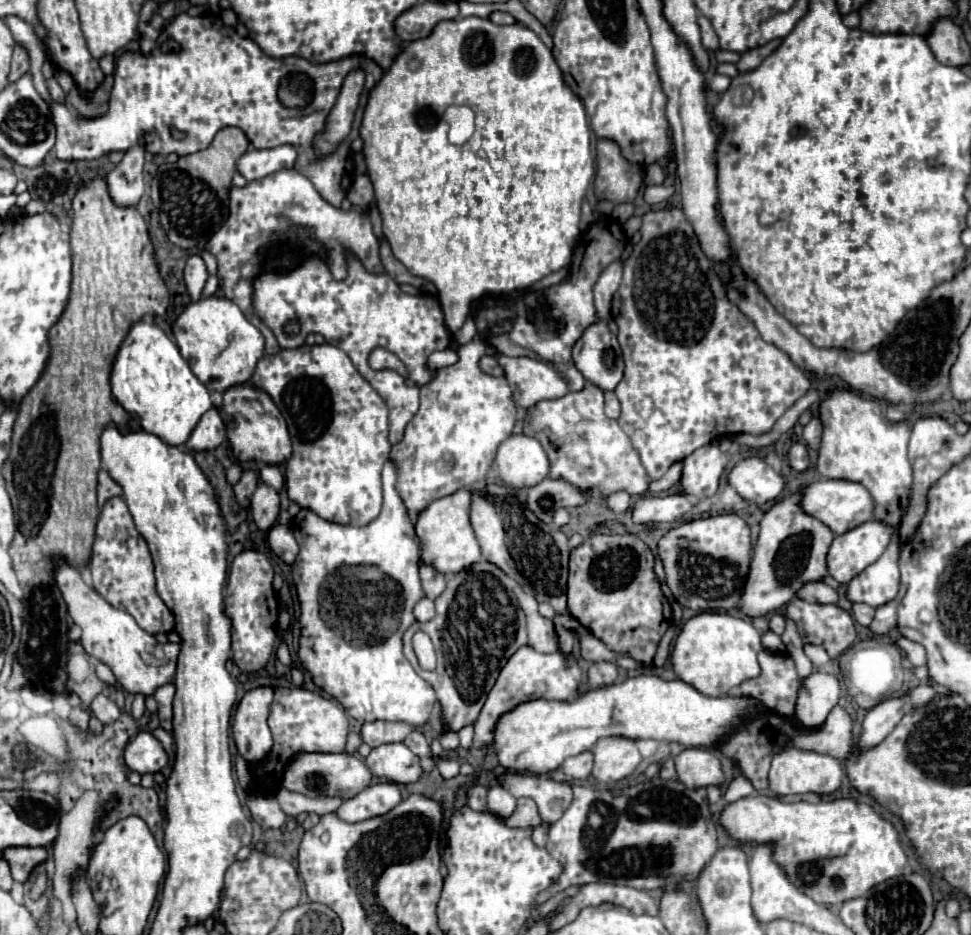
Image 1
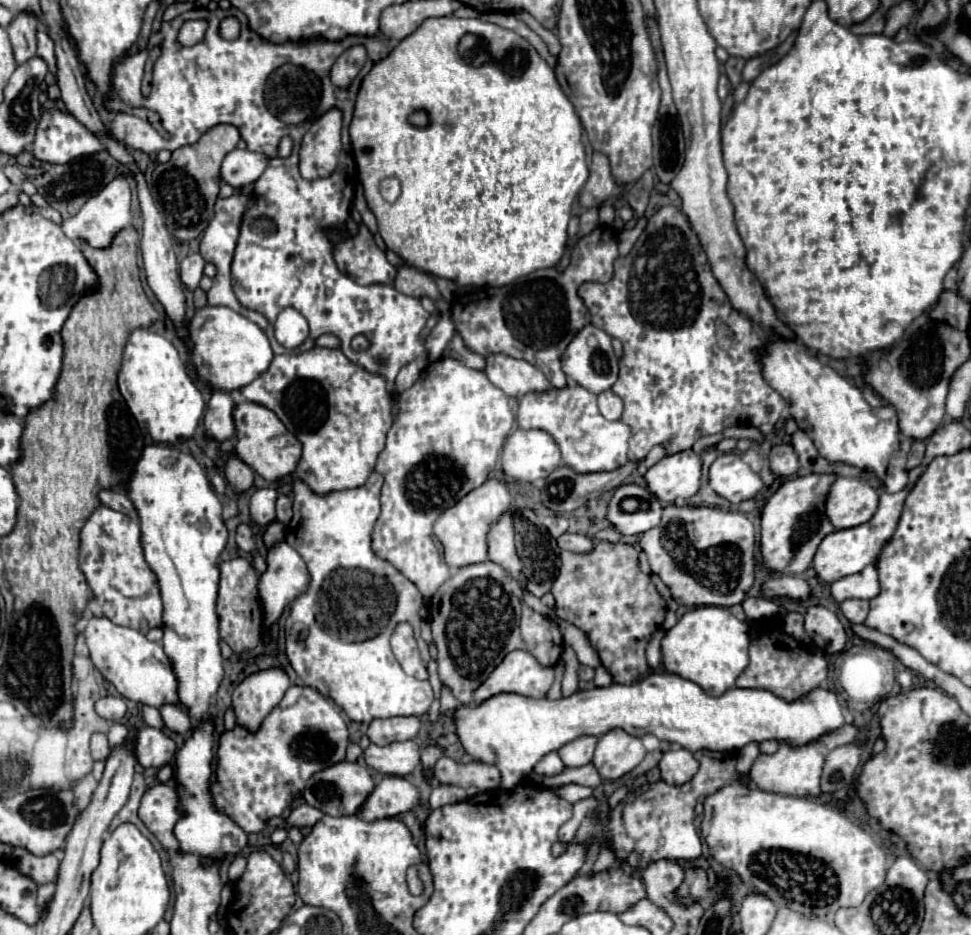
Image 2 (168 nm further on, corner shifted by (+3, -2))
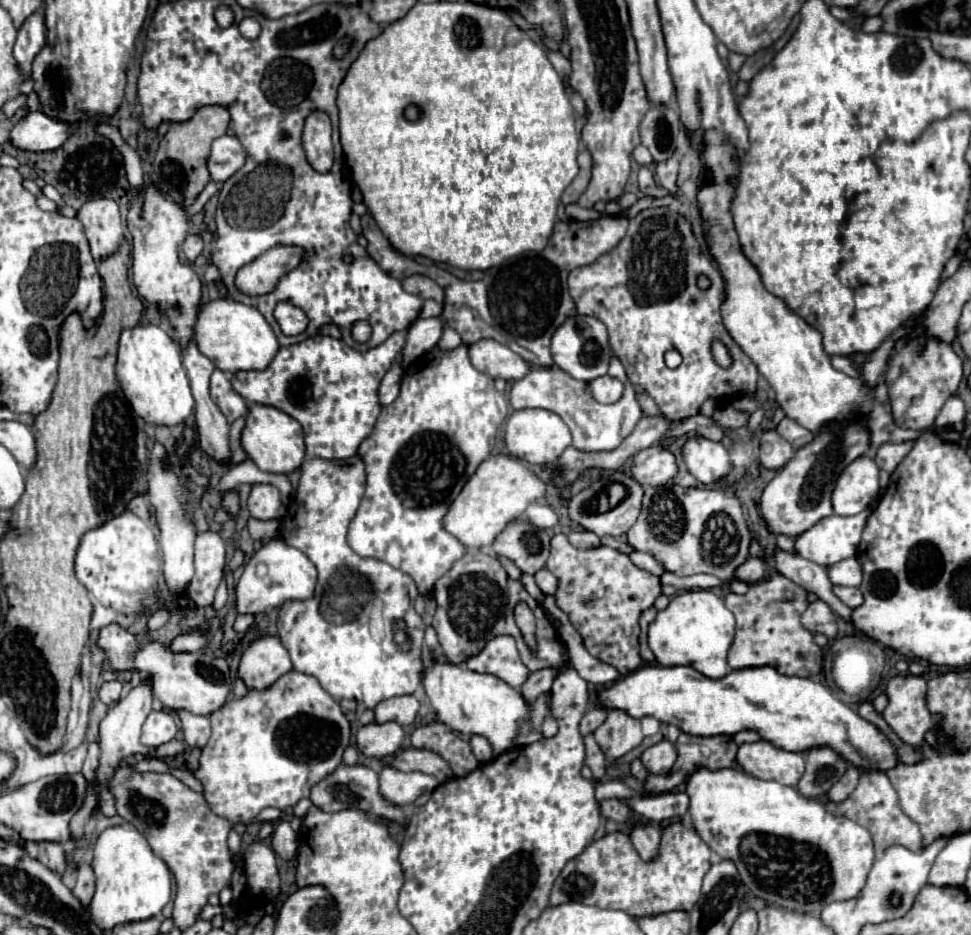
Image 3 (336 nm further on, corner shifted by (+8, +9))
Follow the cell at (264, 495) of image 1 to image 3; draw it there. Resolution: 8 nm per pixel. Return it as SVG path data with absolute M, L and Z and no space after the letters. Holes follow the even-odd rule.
M254 484L248 498L248 510L250 516L258 520L282 518L284 504L280 500L280 490L270 484Z

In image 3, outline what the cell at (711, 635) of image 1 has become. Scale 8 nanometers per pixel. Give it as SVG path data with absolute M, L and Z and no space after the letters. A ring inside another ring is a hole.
M688 590L672 596L670 604L656 614L654 622L650 622L648 630L648 644L660 666L692 666L694 670L714 680L724 678L730 672L726 656L732 646L732 640L734 640L734 614L726 608L724 600L716 596L712 590Z

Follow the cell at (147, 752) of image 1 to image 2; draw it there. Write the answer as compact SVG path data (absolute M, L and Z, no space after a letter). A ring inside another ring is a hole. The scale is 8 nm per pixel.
M143 727L137 733L137 745L133 745L133 753L137 753L137 763L143 767L161 769L175 755L175 743L159 729Z

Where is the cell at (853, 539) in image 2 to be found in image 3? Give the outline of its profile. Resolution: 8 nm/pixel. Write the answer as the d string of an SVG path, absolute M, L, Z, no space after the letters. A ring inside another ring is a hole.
M864 510L860 514L854 514L854 516L828 516L828 518L822 518L820 522L816 522L812 528L808 528L806 532L798 534L794 538L794 548L796 548L796 554L800 554L802 558L808 558L820 566L832 566L844 558L852 558L856 554L856 546L860 542L860 534L866 526L866 520L870 516L870 510Z

